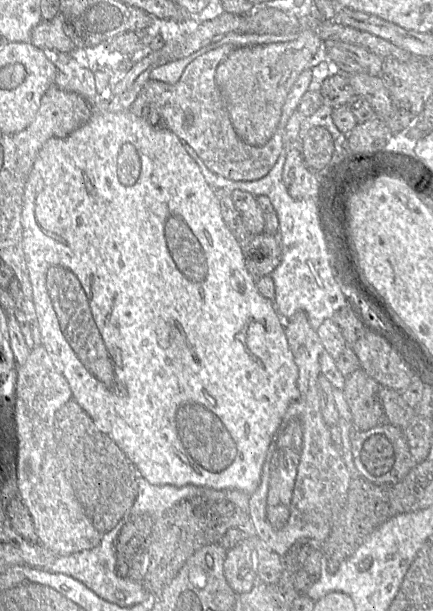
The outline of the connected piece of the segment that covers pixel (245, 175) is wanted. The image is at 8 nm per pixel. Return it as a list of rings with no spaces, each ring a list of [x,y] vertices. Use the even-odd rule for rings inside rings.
[[[225,44],[200,55],[184,69],[175,84],[149,79],[144,85],[150,108],[156,109],[166,120],[167,127],[183,143],[191,146],[205,165],[214,173],[232,181],[254,181],[266,176],[285,149],[283,135],[286,124],[297,110],[302,96],[308,91],[312,79],[310,68],[298,76],[282,107],[280,121],[270,140],[262,146],[246,144],[236,133],[215,81],[218,64],[237,47]]]

